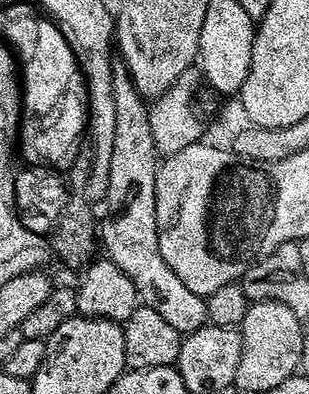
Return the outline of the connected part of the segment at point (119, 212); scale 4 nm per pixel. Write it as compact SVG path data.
M119 57L111 61L111 88L113 149L105 159L107 216L104 219L102 216L97 227L102 254L111 259L113 265L129 277L129 281L133 281L133 289L142 306L153 309L181 333L196 331L207 323L207 301L204 296L193 293L193 289L188 289L181 282L181 277L165 265L165 257L161 257L155 208L157 173L161 162L157 154L157 131L153 126L152 112L151 115L147 112L148 102L133 85L129 69Z

